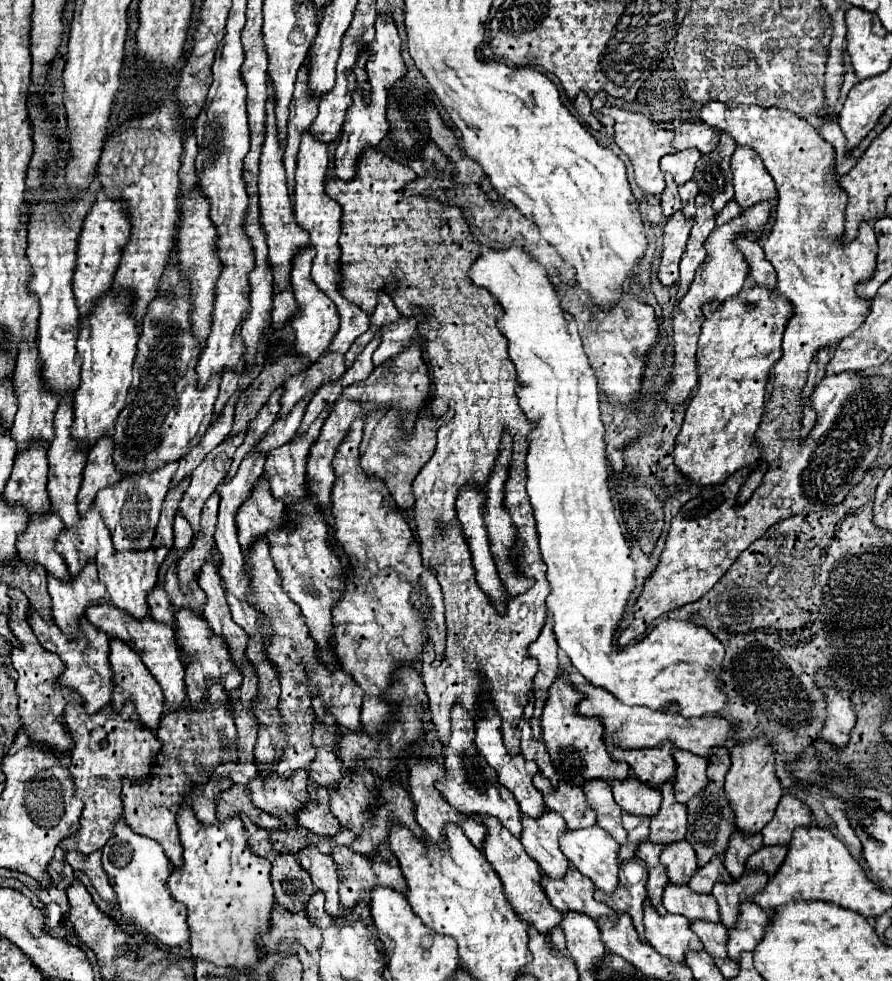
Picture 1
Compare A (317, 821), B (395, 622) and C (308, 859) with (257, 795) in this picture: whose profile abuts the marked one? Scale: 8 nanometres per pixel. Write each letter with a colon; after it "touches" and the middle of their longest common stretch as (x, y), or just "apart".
A: touches (303, 808)
B: apart
C: apart

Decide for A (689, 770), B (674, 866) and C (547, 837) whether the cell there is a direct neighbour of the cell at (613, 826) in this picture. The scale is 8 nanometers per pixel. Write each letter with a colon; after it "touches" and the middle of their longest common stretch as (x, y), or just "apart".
A: apart
B: apart
C: apart

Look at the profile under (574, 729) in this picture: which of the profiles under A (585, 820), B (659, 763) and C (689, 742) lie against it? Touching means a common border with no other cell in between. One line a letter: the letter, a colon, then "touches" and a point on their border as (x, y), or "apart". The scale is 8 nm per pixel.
A: touches (571, 783)
B: touches (619, 760)
C: touches (590, 715)

